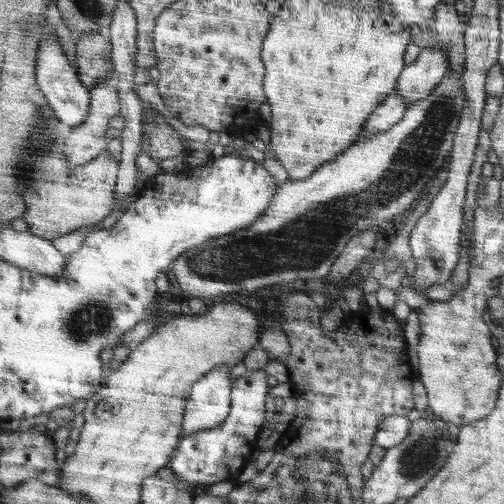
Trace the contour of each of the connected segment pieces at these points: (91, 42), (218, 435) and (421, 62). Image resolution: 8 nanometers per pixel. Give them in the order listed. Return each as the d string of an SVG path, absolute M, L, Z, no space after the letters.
M109 31L91 32L76 37L78 44L77 60L82 82L91 91L101 80L111 78L117 69L113 61L113 41Z
M264 368L256 369L249 376L235 381L233 407L231 415L216 428L205 430L181 439L181 445L170 462L170 468L177 474L178 480L196 486L197 484L218 484L236 479L252 461L252 452L256 451L256 438L260 426L264 424L264 398L268 382Z
M426 46L412 64L405 66L396 89L409 107L428 96L446 74L447 48Z

